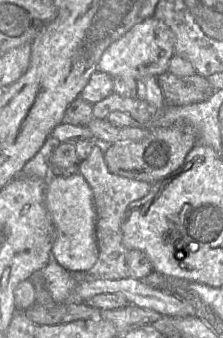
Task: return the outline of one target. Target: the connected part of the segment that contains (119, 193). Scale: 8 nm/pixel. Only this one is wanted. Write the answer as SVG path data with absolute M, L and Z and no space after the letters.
M93 145L89 156L80 162L79 173L92 190L96 210L96 240L98 245L98 259L84 273L82 280L119 280L129 278L131 277L128 265L129 250L123 243L122 220L128 205L144 197L150 191L151 184L111 173L105 163L104 153L97 145Z

